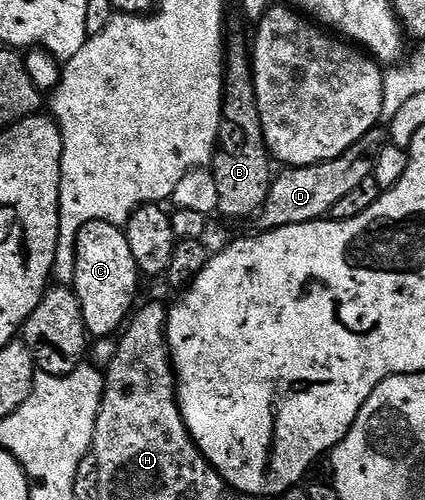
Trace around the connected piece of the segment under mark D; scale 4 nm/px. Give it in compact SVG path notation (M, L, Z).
M374 128L365 133L343 156L335 160L327 160L314 166L294 166L286 169L285 174L278 173L274 177L267 200L261 205L255 222L261 225L262 231L278 230L291 224L315 222L332 215L335 204L339 204L342 196L348 196L363 180L373 176L373 169L379 160L379 152L387 144L386 131Z

